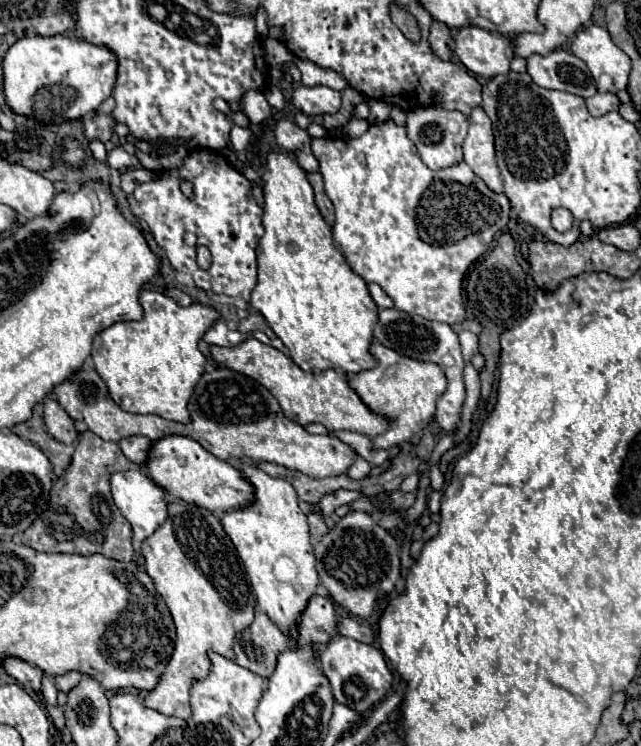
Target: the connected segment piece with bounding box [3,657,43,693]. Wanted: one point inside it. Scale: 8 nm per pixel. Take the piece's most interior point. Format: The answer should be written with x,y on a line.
27,676

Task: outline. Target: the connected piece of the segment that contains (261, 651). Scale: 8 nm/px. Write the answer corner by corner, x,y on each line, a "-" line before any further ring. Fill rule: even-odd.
257,613
251,627
235,639
235,663
261,677
271,677
277,653
287,647
289,643
285,643
285,633
267,615

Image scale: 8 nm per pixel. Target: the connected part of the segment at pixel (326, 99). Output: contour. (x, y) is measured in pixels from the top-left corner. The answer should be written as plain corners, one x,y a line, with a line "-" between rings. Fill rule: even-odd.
299,85
293,91
293,105
307,115
337,113
341,107
341,93
325,85
313,85
313,87

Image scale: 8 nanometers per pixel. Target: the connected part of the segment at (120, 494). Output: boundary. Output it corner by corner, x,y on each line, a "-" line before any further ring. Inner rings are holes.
129,469
129,471
121,471
121,473
113,473
111,479
111,495
119,507
119,511
123,513
123,517
131,523
133,527
133,547
135,547
135,553
139,557
139,563
143,563
143,557
141,557
141,543
159,527
163,525
165,517
167,517
167,495
161,487
157,487
153,481
149,481
149,477
145,475
145,471
141,469

